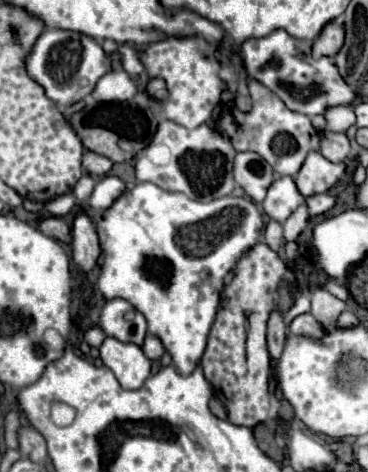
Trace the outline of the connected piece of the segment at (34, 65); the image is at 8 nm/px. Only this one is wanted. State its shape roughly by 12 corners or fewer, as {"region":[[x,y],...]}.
{"region":[[48,28],[26,70],[50,100],[86,98],[106,74],[102,46]]}

